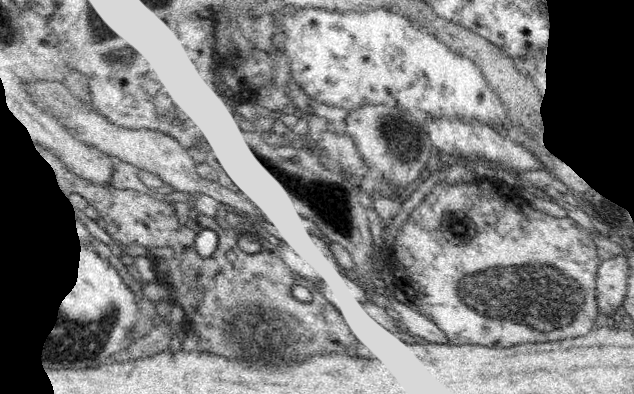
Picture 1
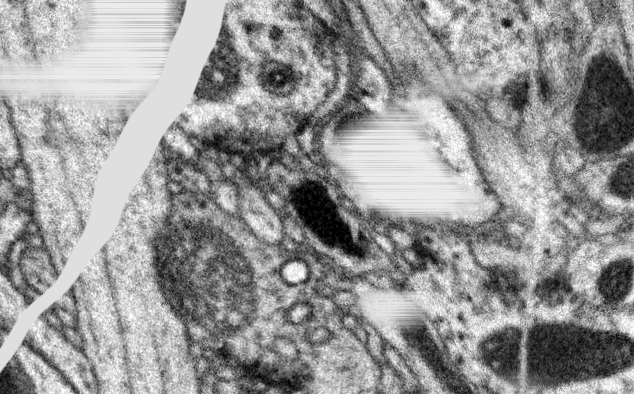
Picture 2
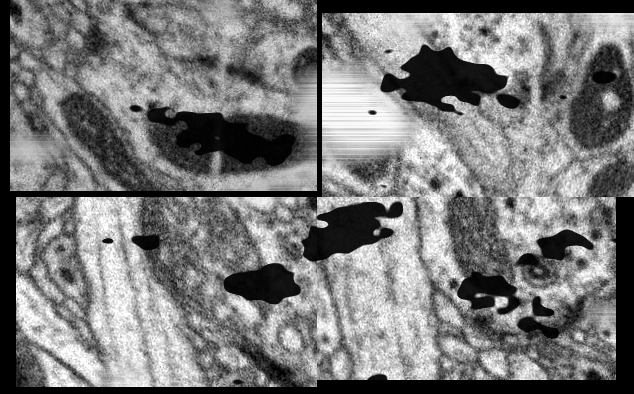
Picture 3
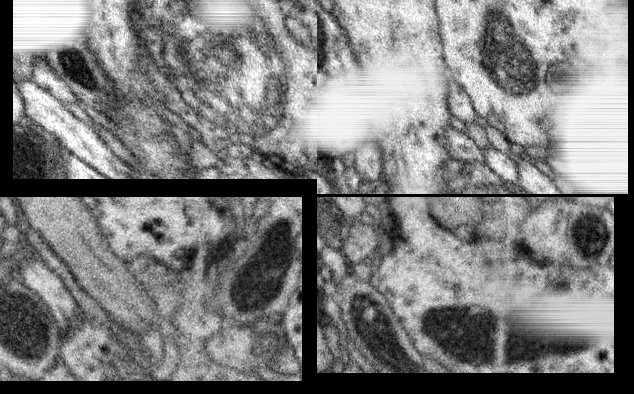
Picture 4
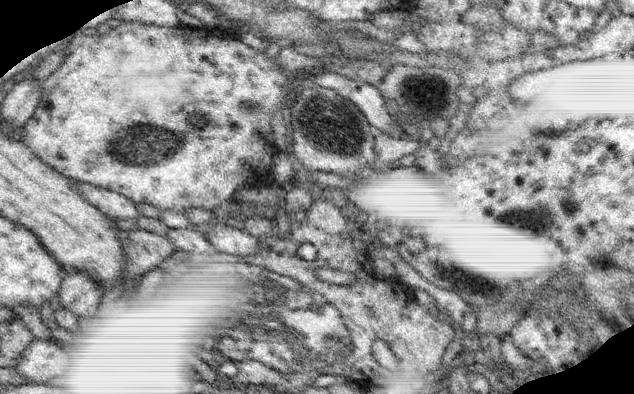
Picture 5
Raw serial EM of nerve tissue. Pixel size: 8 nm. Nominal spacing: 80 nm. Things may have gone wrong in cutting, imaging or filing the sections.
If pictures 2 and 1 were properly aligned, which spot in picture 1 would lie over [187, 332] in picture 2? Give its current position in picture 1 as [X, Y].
[204, 358]

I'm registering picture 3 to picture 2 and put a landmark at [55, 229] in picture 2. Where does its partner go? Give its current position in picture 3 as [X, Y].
[80, 224]

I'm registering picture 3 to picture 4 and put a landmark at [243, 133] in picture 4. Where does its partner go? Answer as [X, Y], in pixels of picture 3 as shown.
[235, 337]

